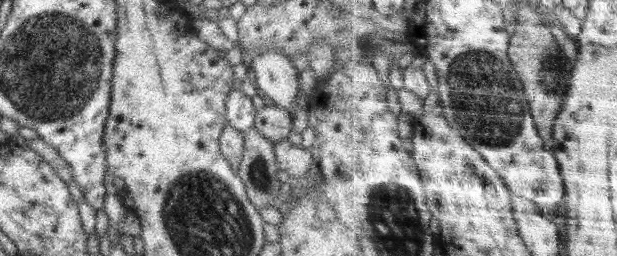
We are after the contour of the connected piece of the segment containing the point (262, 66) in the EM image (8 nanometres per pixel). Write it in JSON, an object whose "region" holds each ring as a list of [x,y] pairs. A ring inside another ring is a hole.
{"region":[[[267,50],[254,55],[251,68],[255,72],[255,85],[259,93],[288,113],[295,110],[295,100],[299,98],[299,73],[290,57]]]}

